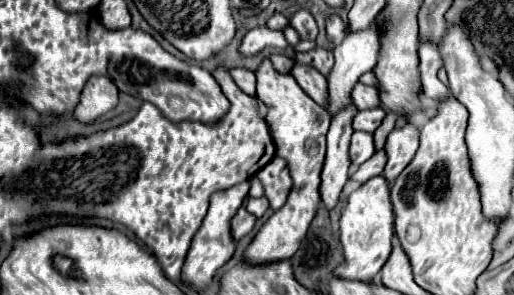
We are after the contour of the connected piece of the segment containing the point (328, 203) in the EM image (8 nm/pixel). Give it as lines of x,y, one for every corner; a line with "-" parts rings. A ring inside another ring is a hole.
349,102
337,116
331,120
331,128
327,134
327,158
321,172
321,200
327,210
331,210
339,202
339,194
349,180
349,140
353,134
353,116
359,110

